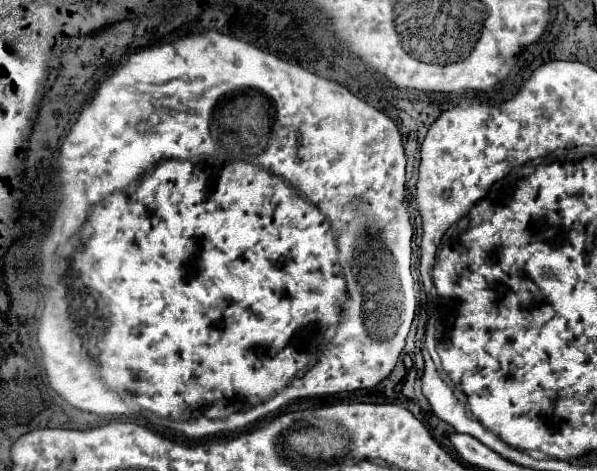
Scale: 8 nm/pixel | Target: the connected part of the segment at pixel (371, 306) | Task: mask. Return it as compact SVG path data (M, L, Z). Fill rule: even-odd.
M209 31L209 33L203 33L203 35L189 35L189 37L183 37L183 39L179 39L179 41L173 41L173 43L162 44L158 46L150 46L144 49L140 49L135 52L135 55L131 55L131 59L125 63L125 65L121 65L115 73L113 73L113 77L111 79L107 79L103 85L101 85L101 89L99 89L99 93L97 93L97 97L95 97L95 101L91 103L91 105L87 105L83 111L81 111L81 117L79 117L79 121L73 125L73 129L71 129L71 133L67 135L67 139L63 141L63 145L61 145L61 153L59 153L59 175L57 175L57 179L59 179L59 187L57 187L57 191L59 191L59 203L57 203L57 209L55 209L55 213L53 213L53 221L51 221L51 229L49 229L49 237L47 239L51 239L51 235L55 237L55 235L59 235L59 233L73 233L75 229L79 229L81 227L81 223L87 219L87 215L89 215L89 211L91 211L91 205L95 205L93 207L93 213L91 213L91 219L89 219L89 223L87 223L87 231L89 231L89 237L85 239L85 245L83 245L83 249L81 249L81 257L67 257L67 265L63 265L63 271L67 269L67 271L71 271L71 273L75 273L75 277L79 277L79 281L85 281L85 285L87 287L91 287L91 289L97 289L97 293L101 293L101 297L103 297L103 301L105 301L105 305L107 305L107 309L109 309L109 331L107 331L107 337L105 337L105 353L101 355L101 373L103 373L103 379L105 379L105 383L111 387L107 387L103 381L101 381L101 375L97 373L99 369L93 365L93 363L89 363L87 361L87 357L85 355L81 355L79 353L79 341L73 337L73 333L71 333L71 323L69 321L65 321L65 319L69 319L69 315L63 311L63 309L59 309L59 307L47 307L45 309L45 313L43 313L43 317L41 317L41 321L39 321L39 333L37 333L37 341L39 341L39 347L41 347L41 351L43 351L43 367L45 367L45 371L47 371L47 377L49 377L49 383L51 383L51 387L67 401L67 403L71 403L73 407L77 407L77 409L83 409L83 411L89 411L89 413L97 413L97 415L113 415L113 417L121 417L126 415L133 415L133 411L153 411L153 413L157 413L157 415L161 415L161 417L169 417L169 419L157 419L161 425L165 425L165 427L169 427L169 429L175 429L175 431L181 431L183 435L187 435L189 439L205 439L205 437L211 437L211 435L217 435L217 433L223 433L223 431L237 431L237 429L247 429L247 427L251 427L253 423L257 423L259 419L263 419L263 417L269 417L273 411L279 411L283 405L287 405L289 401L295 401L295 399L303 399L303 397L319 397L319 395L333 395L333 393L345 393L345 391L357 391L357 389L371 389L371 387L375 387L379 381L383 381L389 373L391 373L391 369L395 367L395 363L397 363L397 357L399 357L399 353L401 353L401 349L405 347L405 340L409 334L410 327L415 317L415 291L413 291L413 275L411 275L411 237L413 237L413 227L411 227L411 219L409 219L409 209L407 209L407 203L405 203L405 165L407 165L407 157L405 157L405 149L403 149L403 143L401 143L401 135L399 135L399 129L397 129L397 125L387 117L387 115L383 115L381 111L377 111L375 107L371 107L371 105L367 105L365 101L361 101L361 99L357 99L353 93L351 93L345 87L341 87L341 85L337 85L337 83L333 83L333 81L327 81L327 79L323 79L323 77L319 77L319 75L313 75L313 73L309 71L305 71L299 65L293 65L293 63L289 63L289 61L281 61L281 59L277 59L275 55L261 51L257 49L257 47L253 45L249 45L249 43L243 43L243 40L237 39L235 37L231 37L229 35L225 35L222 33L217 33L217 31ZM109 83L111 85L115 85L117 89L141 89L141 91L145 91L145 93L151 93L153 97L159 97L161 99L161 105L165 105L165 111L169 111L169 113L175 113L175 115L161 115L161 119L159 119L159 123L157 123L157 129L153 131L153 133L149 133L149 135L141 135L137 129L135 129L135 125L145 117L145 115L135 115L135 105L119 105L119 107L115 107L115 105L111 105L109 107ZM213 121L217 121L219 123L219 131L223 131L223 133L219 133L219 137L215 137L213 133L211 133L211 125L213 125ZM213 153L221 153L221 157L225 157L225 159L229 159L229 161L233 161L233 159L241 159L241 161L233 161L233 163L229 163L229 165L225 165L225 167L217 167L217 165L211 165L211 163L207 163L207 161L177 161L177 159L193 159L193 157L207 157L207 155L213 155ZM341 269L343 269L343 275L345 275L345 279L347 279L347 295L349 295L349 301L347 301L347 295L345 295L345 283L343 283L343 277L339 277L339 273L341 273ZM321 323L339 323L339 327L337 327L337 333L335 333L335 337L317 353L317 363L315 363L315 351L319 349L319 341L323 339L323 333L325 333L325 327L321 325Z

